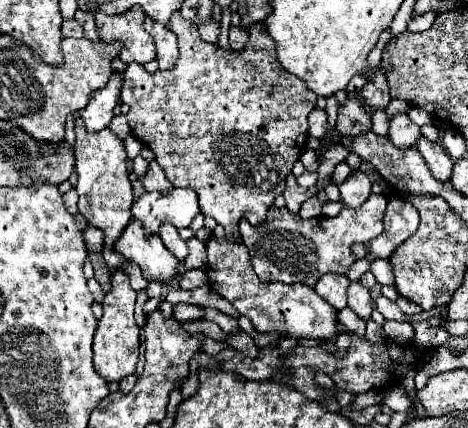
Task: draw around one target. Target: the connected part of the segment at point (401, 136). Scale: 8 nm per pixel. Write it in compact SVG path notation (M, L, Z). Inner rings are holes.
M396 114L390 120L388 138L392 140L392 144L396 148L412 148L412 146L416 146L418 138L420 138L420 126L416 126L408 118L408 114Z

